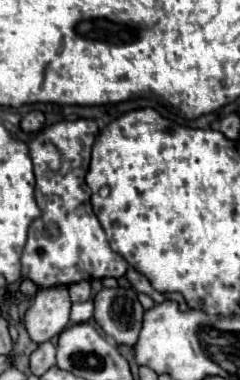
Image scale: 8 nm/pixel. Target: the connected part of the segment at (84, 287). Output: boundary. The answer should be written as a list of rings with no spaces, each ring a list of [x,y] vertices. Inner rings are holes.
[[[79,281],[75,285],[69,287],[69,295],[71,295],[71,301],[77,303],[77,301],[87,301],[91,297],[91,283],[89,281]]]

